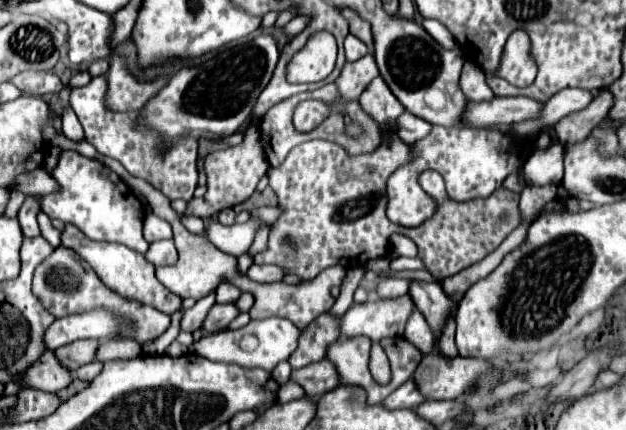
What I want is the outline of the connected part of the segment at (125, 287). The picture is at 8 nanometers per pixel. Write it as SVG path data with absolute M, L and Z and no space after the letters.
M71 224L65 226L65 230L61 234L61 244L75 250L83 260L87 260L93 266L93 270L99 274L103 284L107 288L111 288L113 292L117 292L119 296L139 300L139 304L151 304L153 308L159 308L159 312L167 312L167 314L173 314L175 310L181 308L181 298L175 296L173 292L167 292L167 288L155 276L155 266L151 266L143 254L139 254L123 244L117 244L117 242L89 240L79 228L75 228Z

